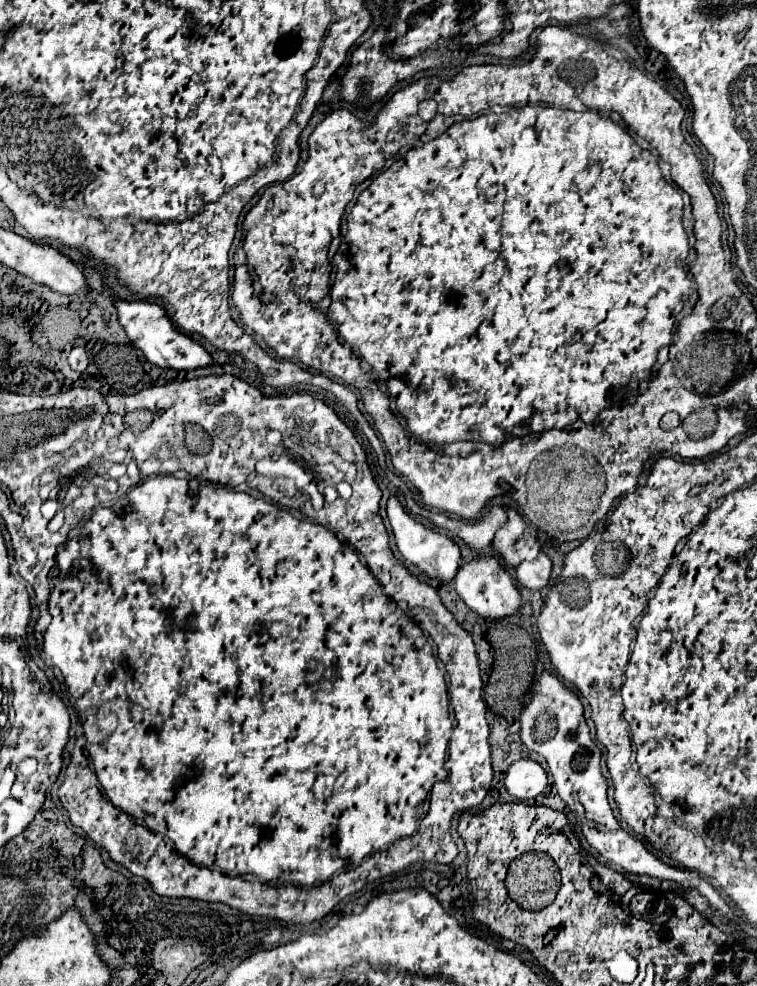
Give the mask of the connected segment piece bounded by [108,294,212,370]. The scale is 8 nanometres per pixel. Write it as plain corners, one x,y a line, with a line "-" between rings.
108,294
116,306
118,312
118,320
124,326
128,338
132,340
132,344
136,348
140,348
146,356
148,362
160,366
160,368
174,368
174,370
196,370
202,366
208,366
212,362
210,354
198,344
194,342
190,336
178,332
172,326
172,320
168,318
166,310
154,302
146,302
146,300
120,300
114,294

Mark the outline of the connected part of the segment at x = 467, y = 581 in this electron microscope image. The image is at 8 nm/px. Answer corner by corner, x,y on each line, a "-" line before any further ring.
484,556
484,558
462,564
454,576
454,588
458,596
466,602
466,606
478,612
486,620
500,620
500,618
512,616
522,602
520,590
514,586
512,576
502,568
498,558
494,556

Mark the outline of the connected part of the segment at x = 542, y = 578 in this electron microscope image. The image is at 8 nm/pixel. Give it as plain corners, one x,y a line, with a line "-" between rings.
540,552
536,560
518,564
516,578
522,586
526,586
530,590
542,590
548,584
550,572
552,572
552,562
544,552

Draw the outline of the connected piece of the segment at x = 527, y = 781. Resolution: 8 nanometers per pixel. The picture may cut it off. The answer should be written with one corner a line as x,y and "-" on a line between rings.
530,758
512,762
506,772
506,778
504,778
504,786
506,786
508,794
512,794
518,800
536,798
538,794
542,794
546,784
548,784
548,780
546,780
544,768

